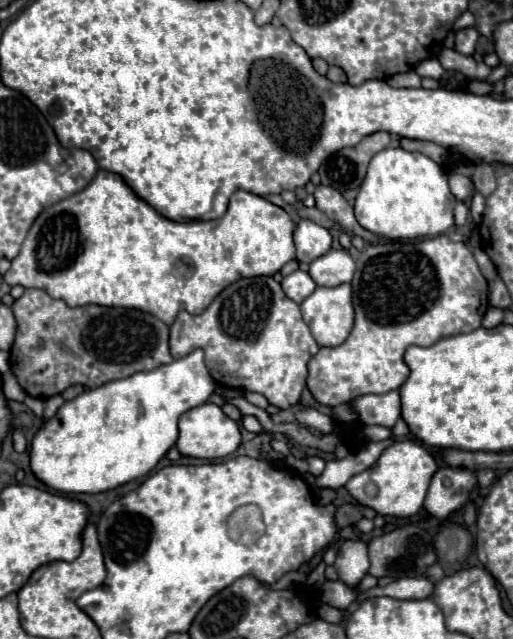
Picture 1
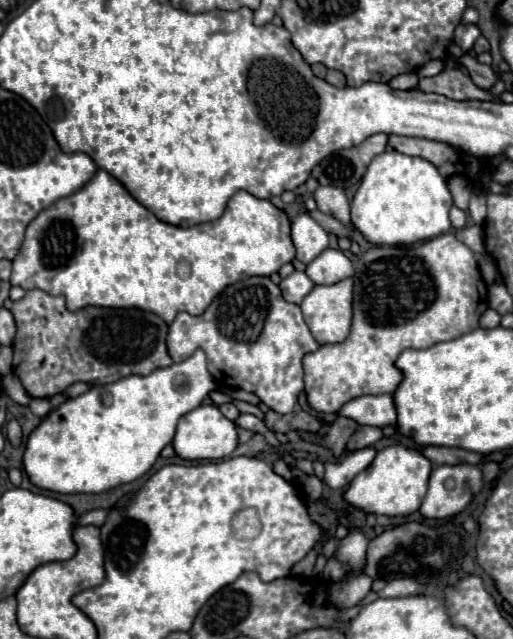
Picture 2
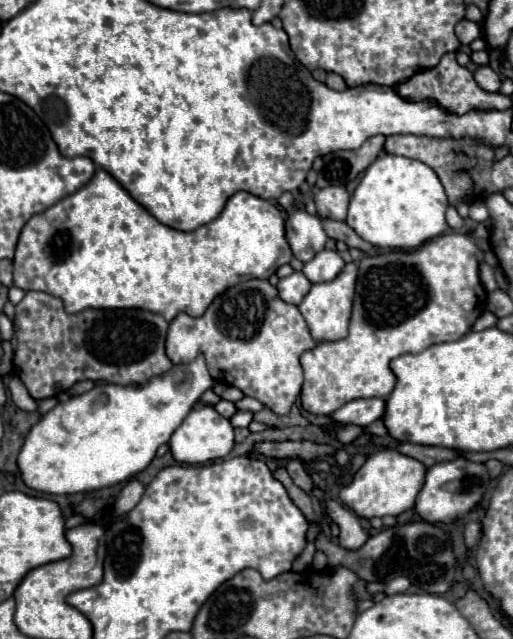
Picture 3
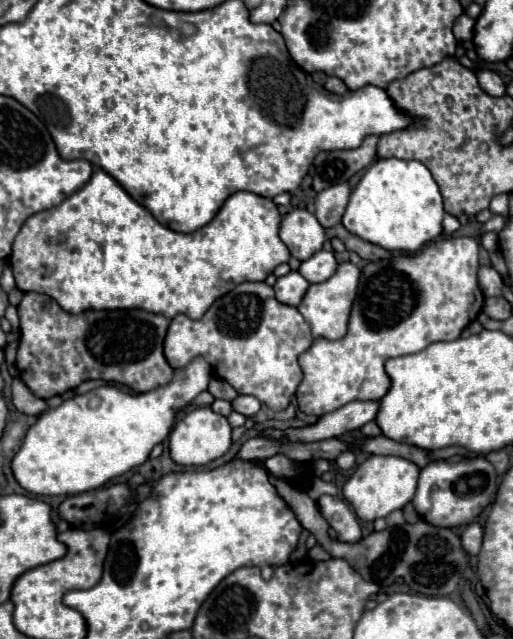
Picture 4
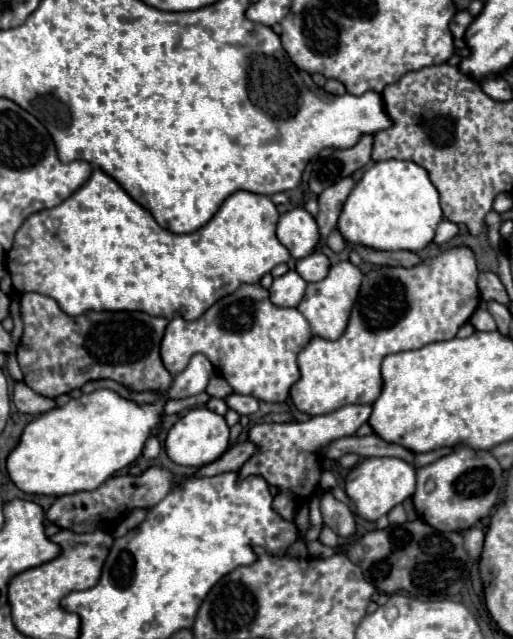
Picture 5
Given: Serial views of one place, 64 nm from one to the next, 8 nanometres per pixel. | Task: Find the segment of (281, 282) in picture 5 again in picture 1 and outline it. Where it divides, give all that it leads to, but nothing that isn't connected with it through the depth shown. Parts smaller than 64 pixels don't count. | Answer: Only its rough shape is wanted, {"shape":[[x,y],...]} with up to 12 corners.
{"shape":[[296,270],[282,280],[290,300],[300,304],[316,284],[308,272]]}

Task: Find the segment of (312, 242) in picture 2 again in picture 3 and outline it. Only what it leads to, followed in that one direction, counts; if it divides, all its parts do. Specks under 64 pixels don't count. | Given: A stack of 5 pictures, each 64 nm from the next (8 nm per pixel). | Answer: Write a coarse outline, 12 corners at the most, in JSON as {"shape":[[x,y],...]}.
{"shape":[[298,210],[286,220],[294,256],[312,260],[328,240],[318,216]]}

